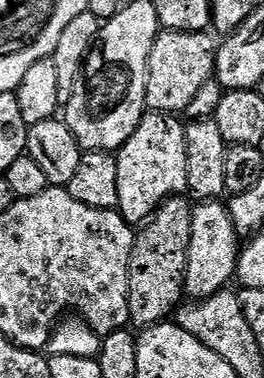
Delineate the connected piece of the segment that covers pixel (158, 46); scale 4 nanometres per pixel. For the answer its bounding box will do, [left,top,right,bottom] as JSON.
[145,32,218,115]

